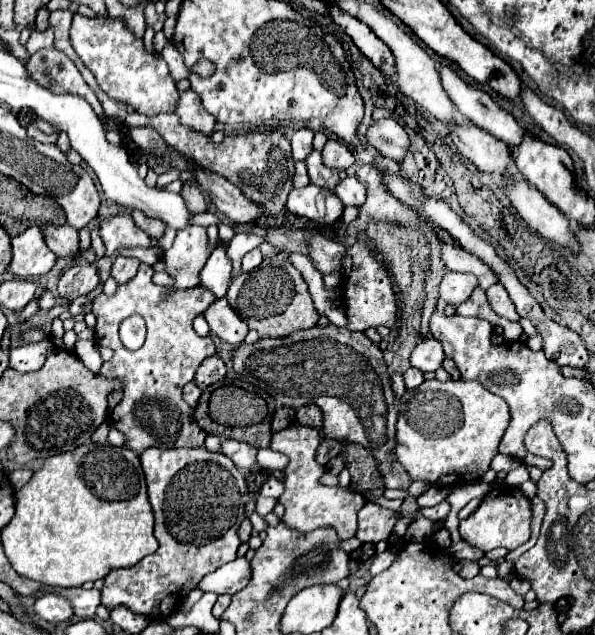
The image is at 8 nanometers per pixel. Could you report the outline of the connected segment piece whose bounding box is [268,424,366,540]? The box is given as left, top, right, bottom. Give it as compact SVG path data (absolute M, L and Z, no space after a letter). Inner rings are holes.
M292 424L272 436L270 450L282 452L288 456L288 466L282 470L284 474L284 494L278 498L280 504L284 504L284 522L300 532L312 532L316 526L332 526L342 540L348 540L356 534L356 514L366 504L366 498L362 494L344 490L340 486L324 486L320 482L320 476L326 472L322 464L316 462L318 446L322 444L322 436L316 428Z

